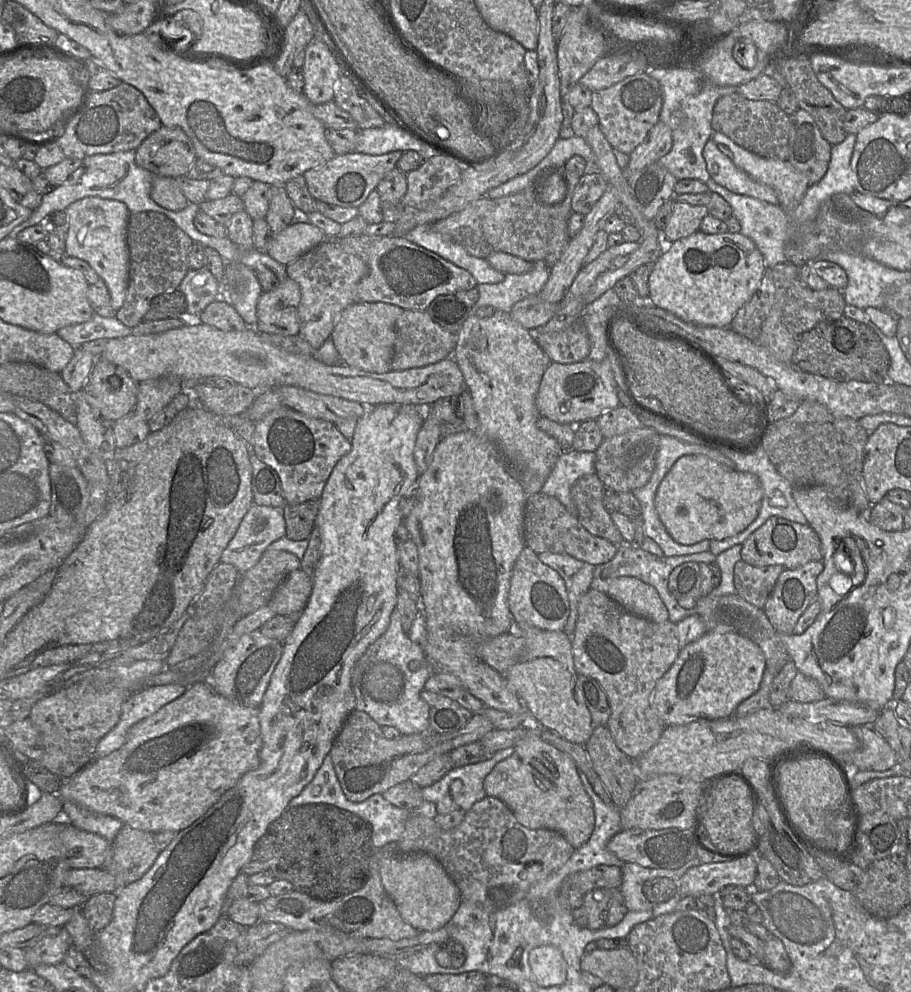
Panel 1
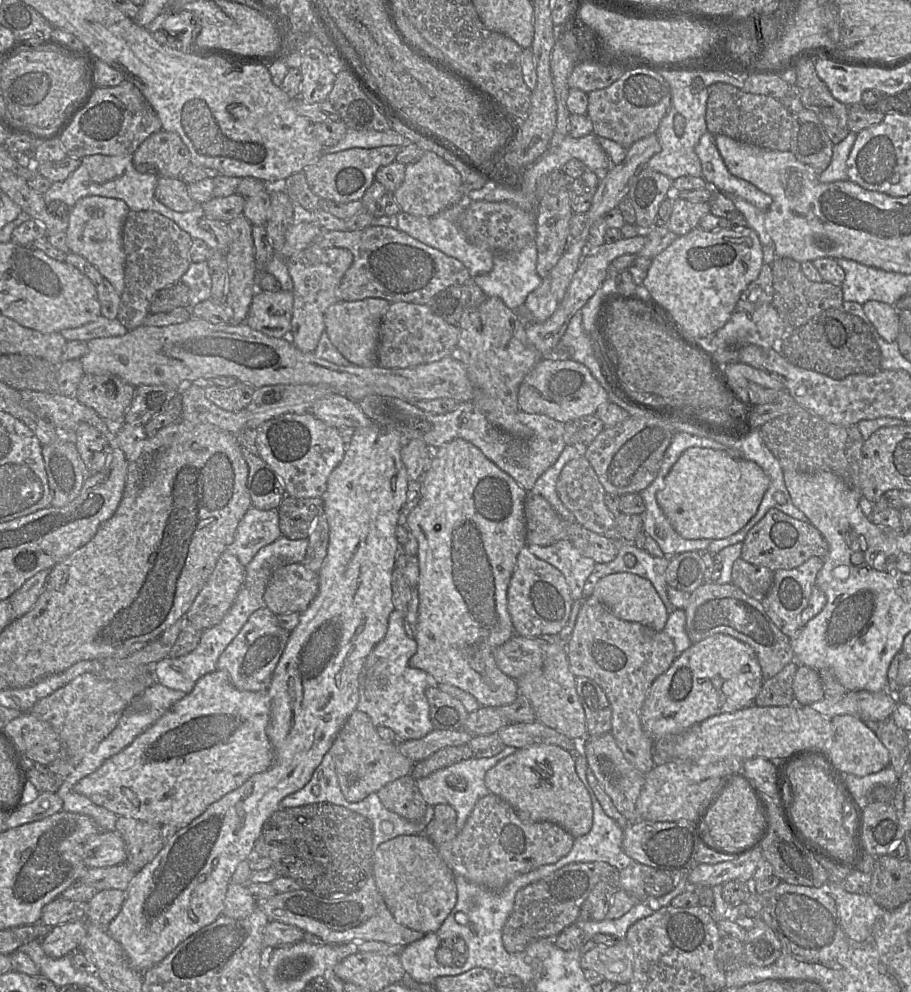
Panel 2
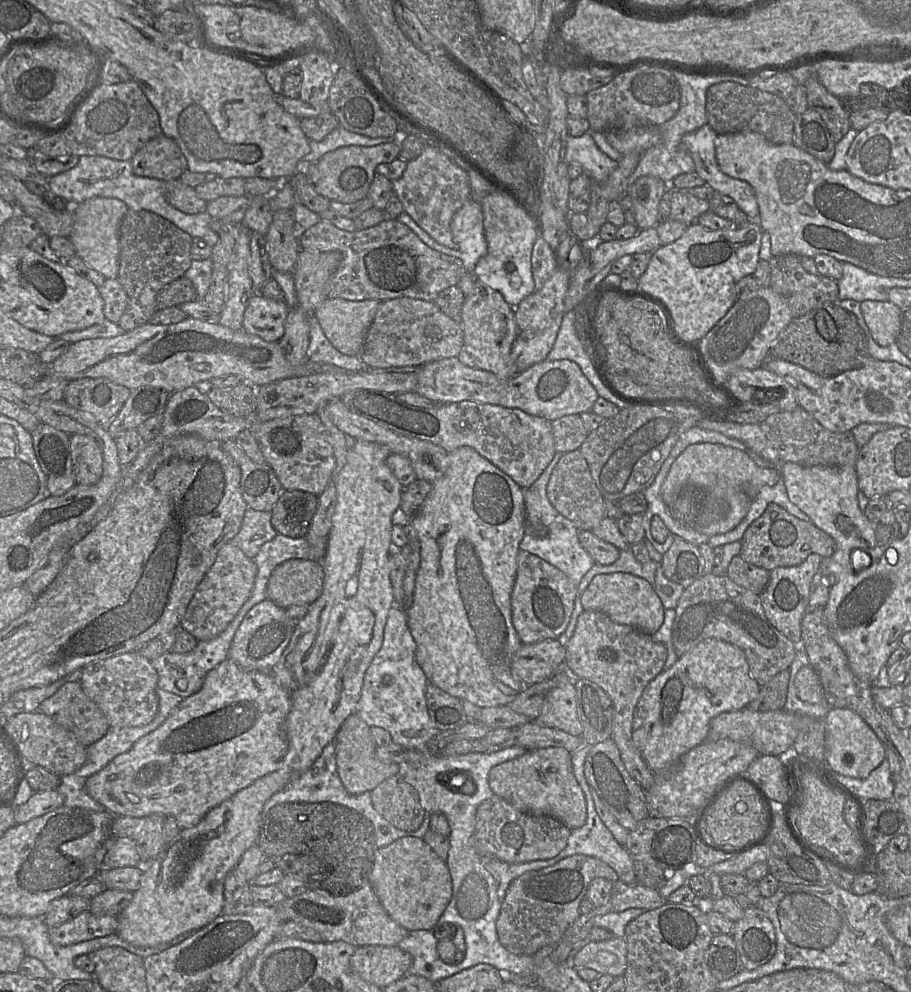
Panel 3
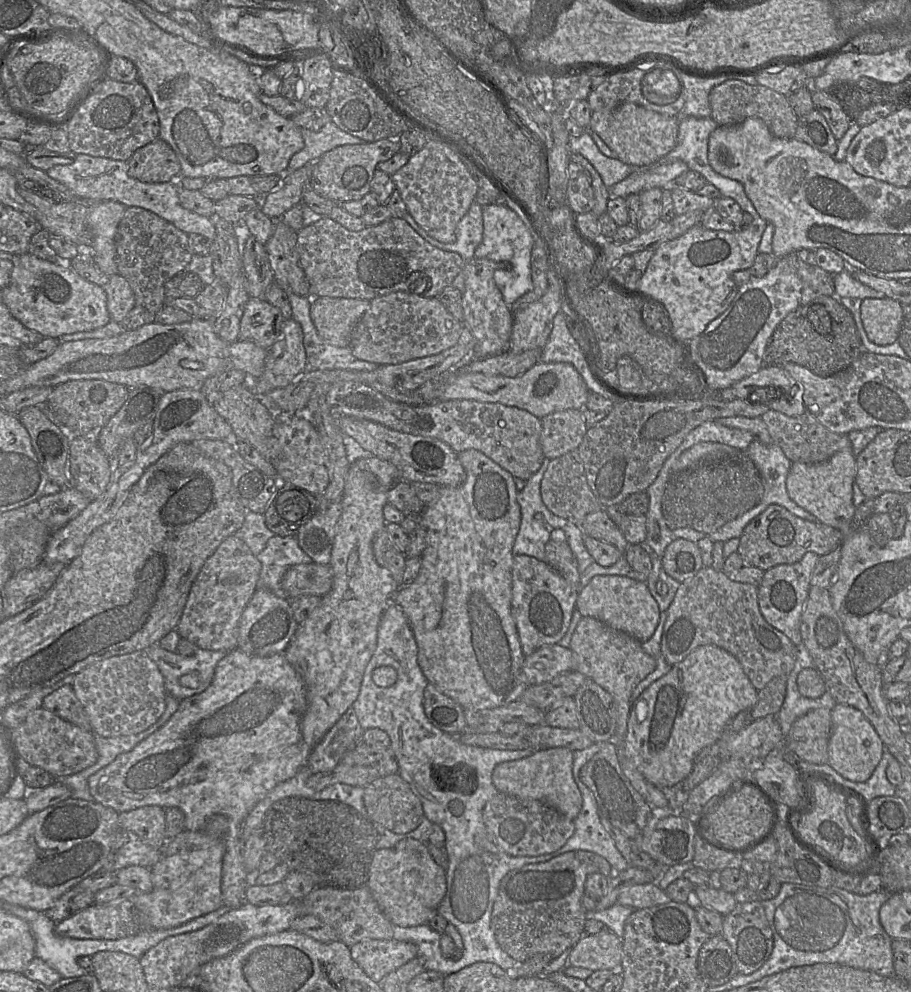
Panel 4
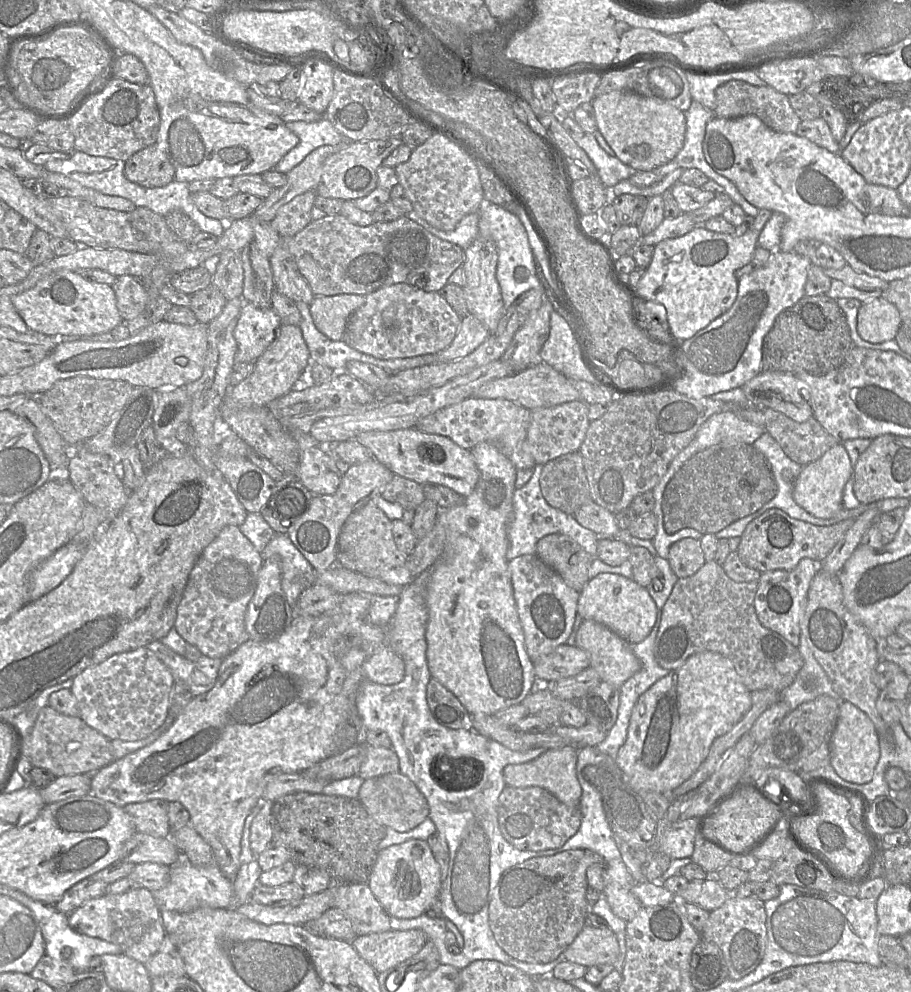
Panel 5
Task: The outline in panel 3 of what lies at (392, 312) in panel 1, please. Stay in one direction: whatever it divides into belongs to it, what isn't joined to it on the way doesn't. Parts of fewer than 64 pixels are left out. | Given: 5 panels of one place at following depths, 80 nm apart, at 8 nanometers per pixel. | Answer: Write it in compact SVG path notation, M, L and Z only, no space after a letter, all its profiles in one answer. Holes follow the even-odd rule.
M327 298L315 310L314 316L333 347L344 355L359 356L380 302Z

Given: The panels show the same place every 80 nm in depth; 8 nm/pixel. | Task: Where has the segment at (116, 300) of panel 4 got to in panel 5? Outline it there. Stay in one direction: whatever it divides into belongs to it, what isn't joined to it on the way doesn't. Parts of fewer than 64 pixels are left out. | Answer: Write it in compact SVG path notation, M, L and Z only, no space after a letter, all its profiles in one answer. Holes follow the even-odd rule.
M120 276L117 277L112 288L116 295L117 308L123 320L132 320L144 311L148 294L141 280L134 276Z

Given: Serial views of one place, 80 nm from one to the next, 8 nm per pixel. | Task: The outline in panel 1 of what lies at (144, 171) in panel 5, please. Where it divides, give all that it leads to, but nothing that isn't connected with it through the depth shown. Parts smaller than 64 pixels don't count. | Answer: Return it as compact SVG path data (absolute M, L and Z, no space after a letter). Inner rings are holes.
M161 126L136 149L136 164L155 176L186 176L197 160L189 136L179 127Z

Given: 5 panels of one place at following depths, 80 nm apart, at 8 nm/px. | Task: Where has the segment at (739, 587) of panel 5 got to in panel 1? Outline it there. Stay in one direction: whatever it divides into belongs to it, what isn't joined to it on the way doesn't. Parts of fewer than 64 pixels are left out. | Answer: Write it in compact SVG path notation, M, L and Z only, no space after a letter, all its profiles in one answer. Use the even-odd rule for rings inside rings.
M740 595L702 596L696 604L696 614L703 620L707 633L737 633L755 642L763 651L766 668L772 674L778 674L791 657L779 638L779 632L773 627L763 609L747 602Z

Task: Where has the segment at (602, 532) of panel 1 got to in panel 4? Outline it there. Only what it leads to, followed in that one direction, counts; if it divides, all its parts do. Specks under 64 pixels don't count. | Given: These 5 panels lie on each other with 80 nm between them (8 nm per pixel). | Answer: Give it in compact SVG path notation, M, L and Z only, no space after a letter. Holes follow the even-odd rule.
M578 450L568 452L550 461L540 490L542 500L551 512L572 521L576 525L582 525L588 514L604 508L588 484L584 464Z

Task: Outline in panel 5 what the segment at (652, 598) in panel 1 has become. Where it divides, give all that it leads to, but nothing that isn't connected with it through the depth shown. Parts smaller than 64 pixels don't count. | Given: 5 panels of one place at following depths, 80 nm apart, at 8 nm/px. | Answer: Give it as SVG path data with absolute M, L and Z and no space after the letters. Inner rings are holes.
M600 573L590 579L580 592L577 613L583 619L605 625L632 644L644 640L653 629L657 606L647 589L633 579L614 573Z

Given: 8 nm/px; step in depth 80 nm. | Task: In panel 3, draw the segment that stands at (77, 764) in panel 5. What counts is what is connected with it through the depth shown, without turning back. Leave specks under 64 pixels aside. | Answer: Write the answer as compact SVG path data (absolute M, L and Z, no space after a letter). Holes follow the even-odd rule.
M40 711L17 714L9 718L4 725L17 742L24 758L58 776L72 774L86 762L87 747L81 744L73 733Z

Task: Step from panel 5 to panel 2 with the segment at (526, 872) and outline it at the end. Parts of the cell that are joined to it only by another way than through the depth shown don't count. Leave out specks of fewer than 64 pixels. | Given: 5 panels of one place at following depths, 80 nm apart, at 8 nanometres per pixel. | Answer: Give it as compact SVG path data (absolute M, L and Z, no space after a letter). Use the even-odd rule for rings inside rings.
M606 862L570 863L547 877L521 888L502 930L502 941L508 953L522 952L533 941L555 938L578 920L580 907L599 882L619 888L619 871Z

